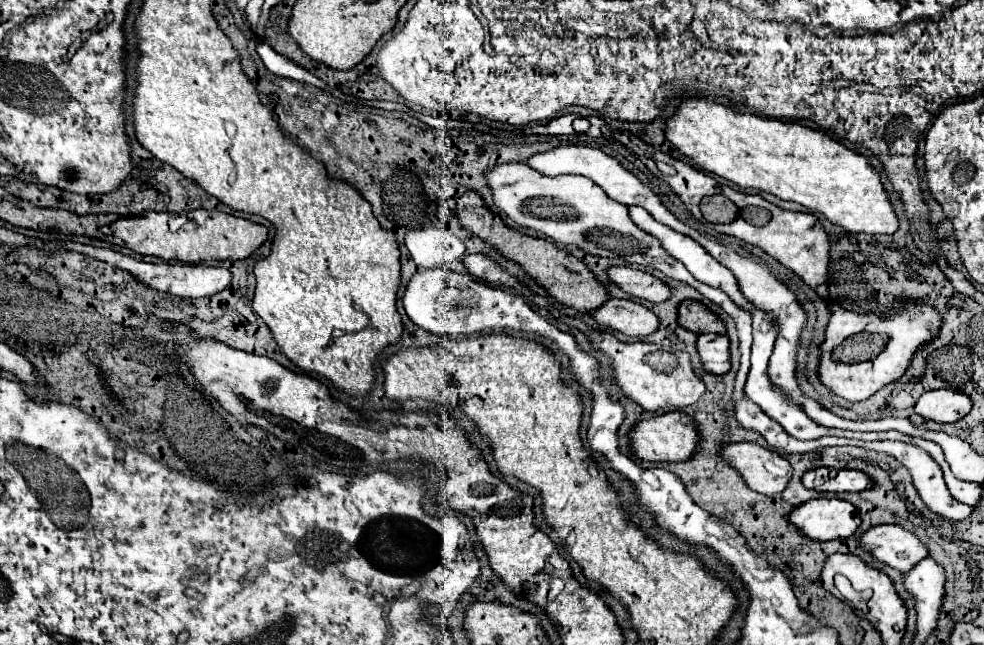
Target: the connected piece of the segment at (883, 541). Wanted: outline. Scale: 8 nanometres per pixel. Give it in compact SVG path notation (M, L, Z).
M875 525L859 541L871 557L903 573L927 557L927 549L919 537L899 525Z

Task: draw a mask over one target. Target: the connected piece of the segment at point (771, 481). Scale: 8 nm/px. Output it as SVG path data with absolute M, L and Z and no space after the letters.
M723 443L719 457L741 473L749 489L767 497L783 491L793 475L791 465L777 451L763 449L757 443Z

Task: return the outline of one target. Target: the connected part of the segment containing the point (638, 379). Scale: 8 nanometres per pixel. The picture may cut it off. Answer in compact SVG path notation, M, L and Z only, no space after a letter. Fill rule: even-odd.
M611 333L589 335L589 343L593 349L601 351L611 359L613 373L615 373L615 387L623 391L631 401L639 403L643 409L655 411L665 405L671 407L687 407L693 405L703 393L705 385L703 381L691 371L691 359L683 351L665 351L659 345L653 343L621 343Z

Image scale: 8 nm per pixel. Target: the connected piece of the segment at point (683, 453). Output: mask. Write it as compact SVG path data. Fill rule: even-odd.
M671 411L671 413L655 415L651 419L643 419L635 423L629 431L631 451L641 461L685 461L693 455L697 441L699 437L693 419L681 411Z

